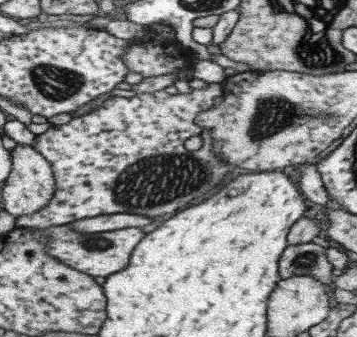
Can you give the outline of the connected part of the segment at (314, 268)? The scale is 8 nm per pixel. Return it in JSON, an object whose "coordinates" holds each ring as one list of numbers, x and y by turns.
{"coordinates":[[317,240,299,245,286,245,279,257,280,280,296,276,311,277,320,281,331,296,336,286,331,275,332,265,325,256,325,248,326,245]]}

